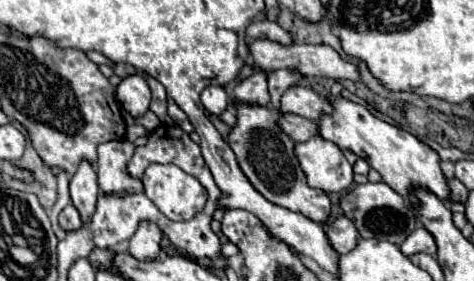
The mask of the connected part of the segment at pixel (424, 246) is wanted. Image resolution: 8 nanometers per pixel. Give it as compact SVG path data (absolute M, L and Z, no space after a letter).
M417 227L403 243L401 243L401 253L405 257L411 257L415 253L427 253L427 255L435 255L437 251L437 245L435 245L435 239L431 233L427 233L427 229L423 227Z

